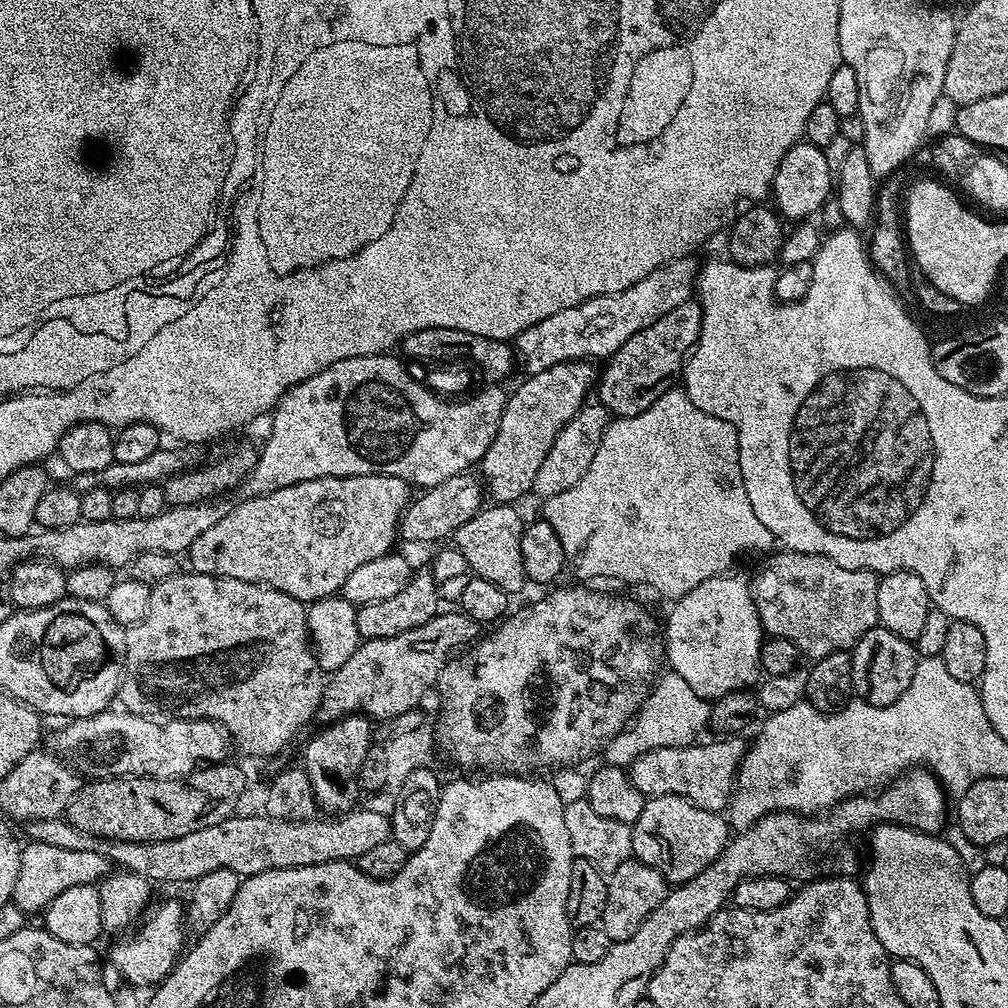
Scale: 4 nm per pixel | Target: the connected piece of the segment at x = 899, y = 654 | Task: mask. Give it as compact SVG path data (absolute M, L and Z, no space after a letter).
M882 626L871 628L857 642L852 653L852 690L870 706L890 706L906 694L914 678L918 653L911 640L902 638Z

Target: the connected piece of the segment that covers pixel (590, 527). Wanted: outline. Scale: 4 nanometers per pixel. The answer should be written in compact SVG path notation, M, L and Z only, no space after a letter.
M669 390L660 395L656 399L656 403L652 404L646 410L642 410L642 414L637 416L622 416L613 419L608 425L606 434L602 438L602 442L598 446L598 454L594 454L594 462L590 462L590 470L586 470L586 474L582 474L582 478L578 478L578 482L574 482L574 486L570 486L570 490L562 490L562 494L547 497L543 501L544 512L543 519L548 521L550 526L554 526L554 534L558 534L558 542L562 542L562 550L564 551L564 559L580 576L609 576L612 580L625 580L628 584L649 584L652 588L657 588L664 596L672 596L671 598L679 598L685 596L690 590L694 590L694 586L701 584L706 578L718 576L729 571L728 568L743 552L748 552L751 548L768 548L771 549L774 544L774 538L770 534L770 530L766 530L766 526L762 526L762 522L758 522L758 517L754 515L754 509L750 506L750 498L746 498L746 486L742 482L742 474L740 473L740 463L738 462L738 434L736 428L730 426L730 422L726 422L722 418L714 418L710 414L706 414L702 410L698 410L698 406L694 406L694 402L690 402L690 398L683 390Z

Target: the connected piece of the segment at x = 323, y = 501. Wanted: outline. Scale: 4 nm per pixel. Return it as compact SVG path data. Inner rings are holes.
M327 476L326 478L314 478L306 482L298 482L294 486L279 488L273 492L268 492L265 496L244 498L241 499L242 502L237 508L233 507L217 524L210 526L210 530L206 530L206 534L202 534L202 538L198 538L188 547L186 559L192 563L189 565L193 572L201 572L207 576L238 578L242 582L264 584L267 588L273 588L282 594L290 594L290 598L295 600L313 602L326 599L337 595L341 591L343 584L348 582L350 574L354 573L354 570L366 566L366 562L382 558L393 551L392 543L397 543L398 540L400 517L404 515L404 510L410 503L408 492L410 492L410 486L401 476Z

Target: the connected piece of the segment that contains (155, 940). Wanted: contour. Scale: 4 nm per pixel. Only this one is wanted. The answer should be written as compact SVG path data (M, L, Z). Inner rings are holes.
M168 900L165 904L154 908L147 913L146 919L135 929L137 932L133 936L118 941L112 948L111 967L115 968L133 986L141 986L140 984L159 985L160 981L164 980L169 972L176 967L177 960L180 959L186 948L186 943L184 944L185 905L181 901L179 904L176 900Z

